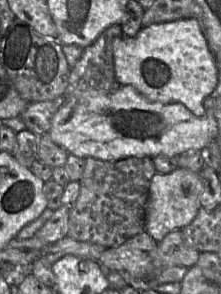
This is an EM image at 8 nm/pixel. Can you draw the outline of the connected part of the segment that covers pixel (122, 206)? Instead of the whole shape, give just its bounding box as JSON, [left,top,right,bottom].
[68,157,157,248]

